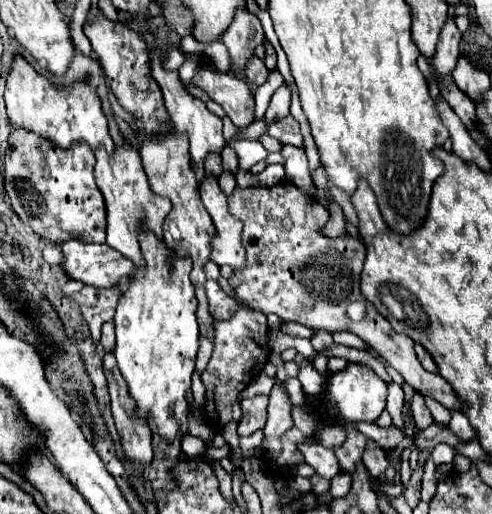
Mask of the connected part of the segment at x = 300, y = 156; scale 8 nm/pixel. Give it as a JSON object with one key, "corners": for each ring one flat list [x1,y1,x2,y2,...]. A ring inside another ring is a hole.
{"corners":[[283,145,279,151,285,159,285,178,309,195,314,194,314,185,309,172,306,152,293,145]]}

